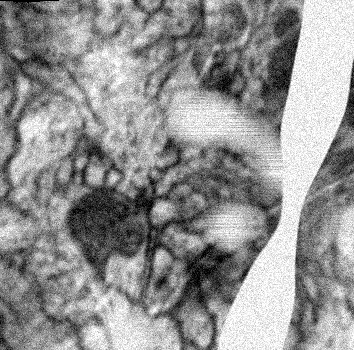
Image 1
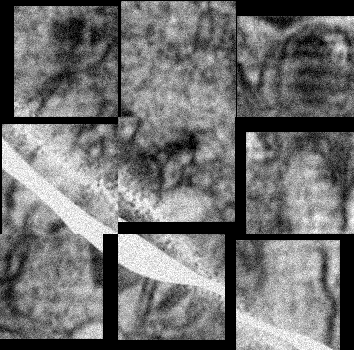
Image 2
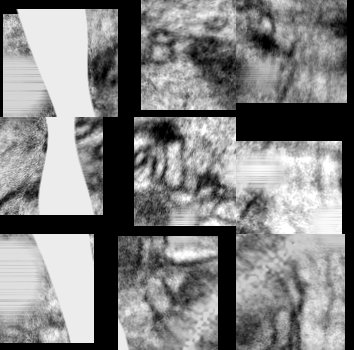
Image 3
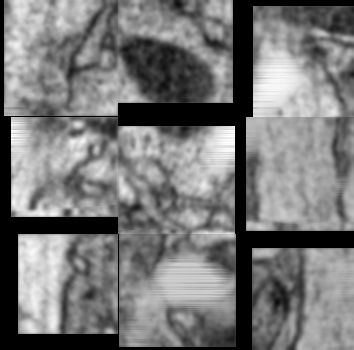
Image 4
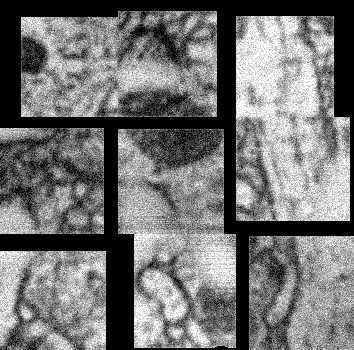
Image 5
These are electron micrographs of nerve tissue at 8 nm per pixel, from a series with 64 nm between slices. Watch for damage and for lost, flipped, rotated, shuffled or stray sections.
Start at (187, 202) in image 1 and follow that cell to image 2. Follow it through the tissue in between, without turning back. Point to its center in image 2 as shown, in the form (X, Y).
(225, 193)

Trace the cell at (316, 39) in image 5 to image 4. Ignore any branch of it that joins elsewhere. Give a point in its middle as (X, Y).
(329, 53)

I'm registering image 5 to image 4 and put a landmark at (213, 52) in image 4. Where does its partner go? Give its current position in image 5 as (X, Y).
(206, 95)

